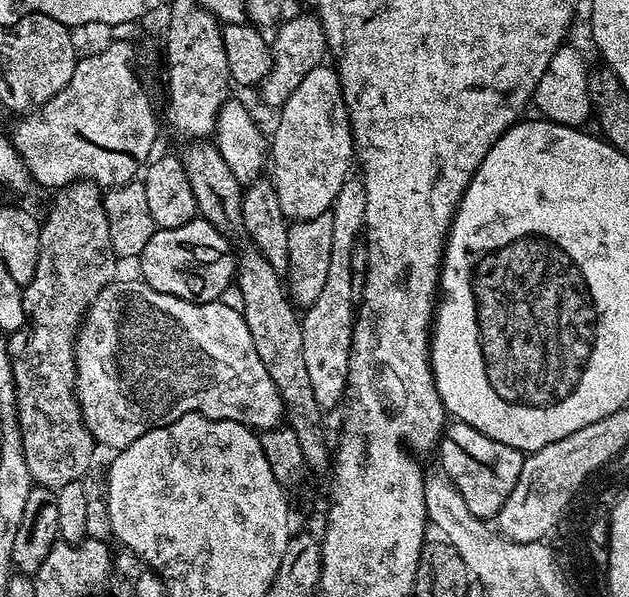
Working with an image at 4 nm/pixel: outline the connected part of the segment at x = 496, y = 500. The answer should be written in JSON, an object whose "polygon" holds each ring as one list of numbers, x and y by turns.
{"polygon":[[453,422,446,427,440,441,441,464,444,475,456,486,459,494,463,494,463,502,467,502,467,510,482,518,496,517,498,510,505,505,511,490,515,490,515,482,519,478,519,470,523,466,525,456,518,448,499,442,497,438,487,438,480,428,472,428,470,424]]}

